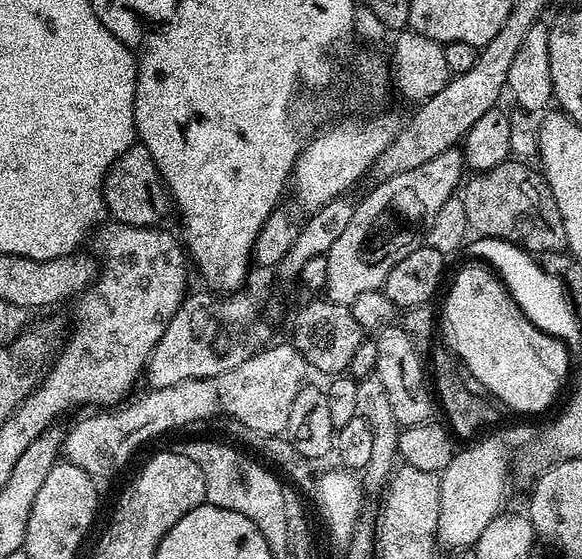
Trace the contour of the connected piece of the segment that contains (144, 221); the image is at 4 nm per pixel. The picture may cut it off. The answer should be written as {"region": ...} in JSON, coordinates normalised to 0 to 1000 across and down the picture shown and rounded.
{"region":[[[244,256],[223,259],[206,281],[184,302],[177,322],[177,365],[182,379],[191,381],[206,403],[234,403],[235,406],[261,406],[275,401],[273,388],[290,374],[290,347],[280,329],[270,299],[263,292],[263,277],[256,277],[256,263]]]}

